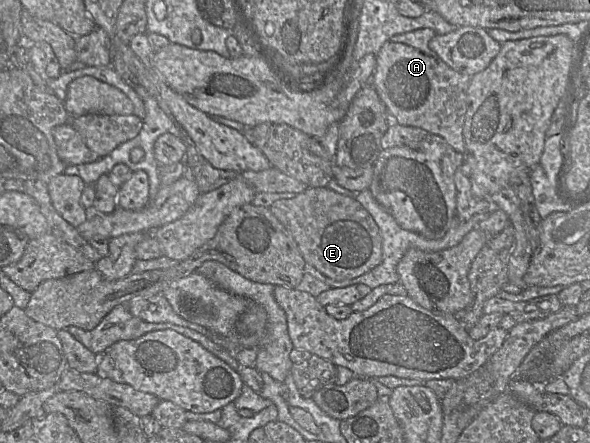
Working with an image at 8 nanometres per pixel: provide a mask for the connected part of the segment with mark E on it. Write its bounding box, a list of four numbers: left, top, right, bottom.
[269,187,382,281]

